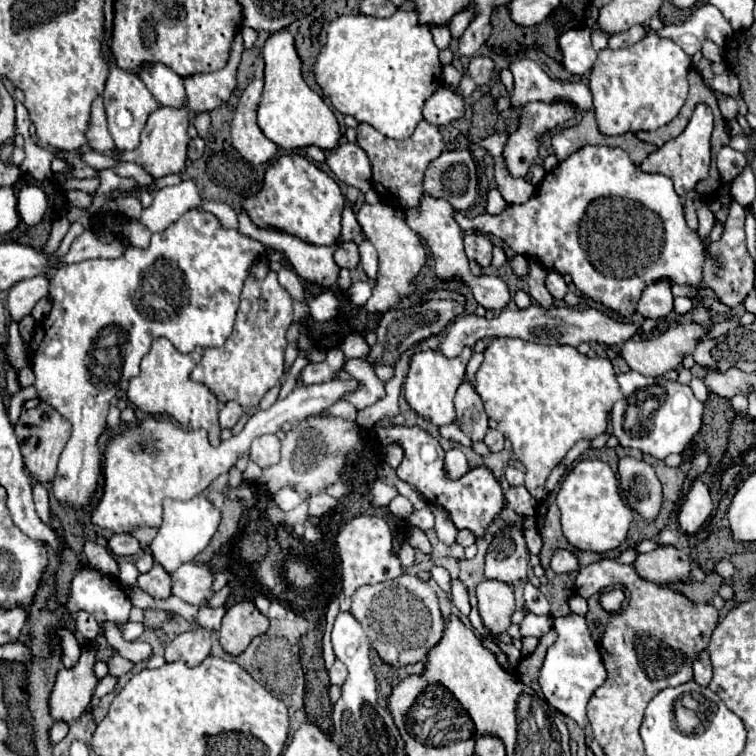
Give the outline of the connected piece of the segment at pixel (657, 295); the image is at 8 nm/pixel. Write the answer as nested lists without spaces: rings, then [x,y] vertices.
[[[659,280],[647,286],[637,304],[637,312],[643,318],[663,318],[671,310],[673,310],[673,294],[671,284],[667,284],[667,280]]]

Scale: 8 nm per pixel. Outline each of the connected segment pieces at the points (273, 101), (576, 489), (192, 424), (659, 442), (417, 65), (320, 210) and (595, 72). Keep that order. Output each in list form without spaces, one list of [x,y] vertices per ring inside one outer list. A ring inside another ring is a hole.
[[[287,30],[271,34],[263,46],[263,58],[265,58],[265,90],[257,112],[257,122],[263,134],[285,150],[307,146],[319,146],[323,150],[335,148],[341,138],[339,122],[331,112],[331,108],[323,102],[323,98],[305,82],[303,62],[295,50],[293,36]]]
[[[585,460],[575,464],[575,468],[563,480],[561,490],[557,492],[557,506],[561,510],[561,526],[565,538],[571,546],[579,550],[593,550],[593,552],[607,552],[617,548],[625,538],[629,524],[633,520],[633,510],[623,500],[617,484],[617,476],[607,462],[599,460]],[[585,526],[597,526],[597,532]]]
[[[167,338],[153,340],[151,350],[141,360],[141,372],[137,378],[129,380],[127,396],[129,400],[143,412],[149,414],[169,414],[179,424],[189,428],[205,428],[211,444],[221,444],[221,428],[219,428],[219,398],[201,382],[191,380],[191,370],[195,368],[189,354],[181,354]]]
[[[629,372],[629,374],[619,374],[617,376],[619,384],[621,384],[621,392],[623,392],[623,398],[615,404],[613,408],[613,414],[611,414],[611,426],[613,426],[613,434],[619,438],[621,446],[631,446],[631,448],[637,448],[645,454],[651,454],[659,460],[663,460],[665,456],[669,454],[681,454],[685,450],[685,446],[691,442],[691,438],[699,432],[701,428],[701,414],[703,414],[703,402],[699,402],[691,388],[689,386],[683,386],[679,382],[671,382],[671,380],[665,380],[665,378],[645,378],[643,374],[639,372]],[[653,384],[659,384],[663,390],[665,390],[665,402],[653,412],[651,420],[653,420],[653,428],[651,432],[645,436],[645,438],[635,438],[631,436],[627,430],[625,430],[625,410],[627,410],[627,404],[629,404],[629,396],[635,394],[637,388],[645,388],[645,386],[653,386]]]
[[[397,10],[389,18],[373,18],[363,14],[339,16],[327,24],[325,34],[327,42],[319,50],[313,72],[317,84],[323,88],[323,94],[331,100],[331,104],[341,114],[349,114],[357,118],[357,122],[369,124],[389,138],[411,136],[417,124],[423,120],[421,110],[425,100],[443,86],[439,50],[433,44],[429,28],[417,24],[417,12]]]
[[[299,154],[277,158],[265,172],[263,188],[241,202],[243,212],[249,214],[257,228],[279,230],[317,246],[331,244],[331,230],[341,230],[343,206],[345,198],[341,194],[341,186]]]
[[[649,32],[633,46],[601,50],[589,76],[599,130],[607,136],[615,136],[625,132],[657,130],[669,124],[687,98],[689,68],[691,58],[673,40],[661,38],[655,32]]]

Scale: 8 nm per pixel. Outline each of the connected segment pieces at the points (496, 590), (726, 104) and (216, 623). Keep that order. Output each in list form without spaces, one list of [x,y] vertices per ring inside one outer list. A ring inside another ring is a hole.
[[[483,580],[477,586],[477,600],[479,616],[489,632],[487,640],[511,644],[511,636],[507,634],[507,630],[511,626],[511,614],[515,612],[513,588],[499,580]]]
[[[713,90],[713,93],[715,94],[719,110],[722,114],[722,116],[727,120],[732,120],[737,117],[738,114],[738,104],[734,97],[724,95],[722,93],[719,93],[715,90]]]
[[[201,606],[199,614],[197,614],[197,624],[207,628],[207,630],[219,630],[223,614],[225,614],[225,608],[207,608],[207,606]]]

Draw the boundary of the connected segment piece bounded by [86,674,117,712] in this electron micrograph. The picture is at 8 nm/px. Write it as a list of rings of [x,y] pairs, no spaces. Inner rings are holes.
[[[107,675],[103,679],[99,680],[93,698],[86,709],[86,712],[92,711],[100,702],[100,699],[106,694],[112,692],[117,683],[117,678]]]

